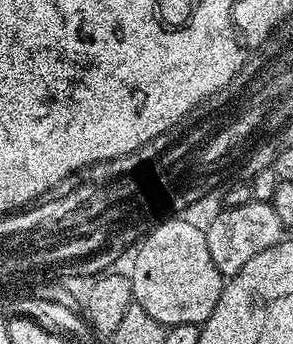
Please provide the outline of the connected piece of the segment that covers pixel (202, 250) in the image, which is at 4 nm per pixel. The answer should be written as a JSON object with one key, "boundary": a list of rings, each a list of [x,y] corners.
{"boundary":[[[166,219],[155,224],[133,250],[134,262],[128,268],[128,276],[134,304],[144,307],[144,311],[161,325],[200,327],[216,308],[224,276],[212,261],[205,232],[190,221],[176,220],[180,219]]]}

